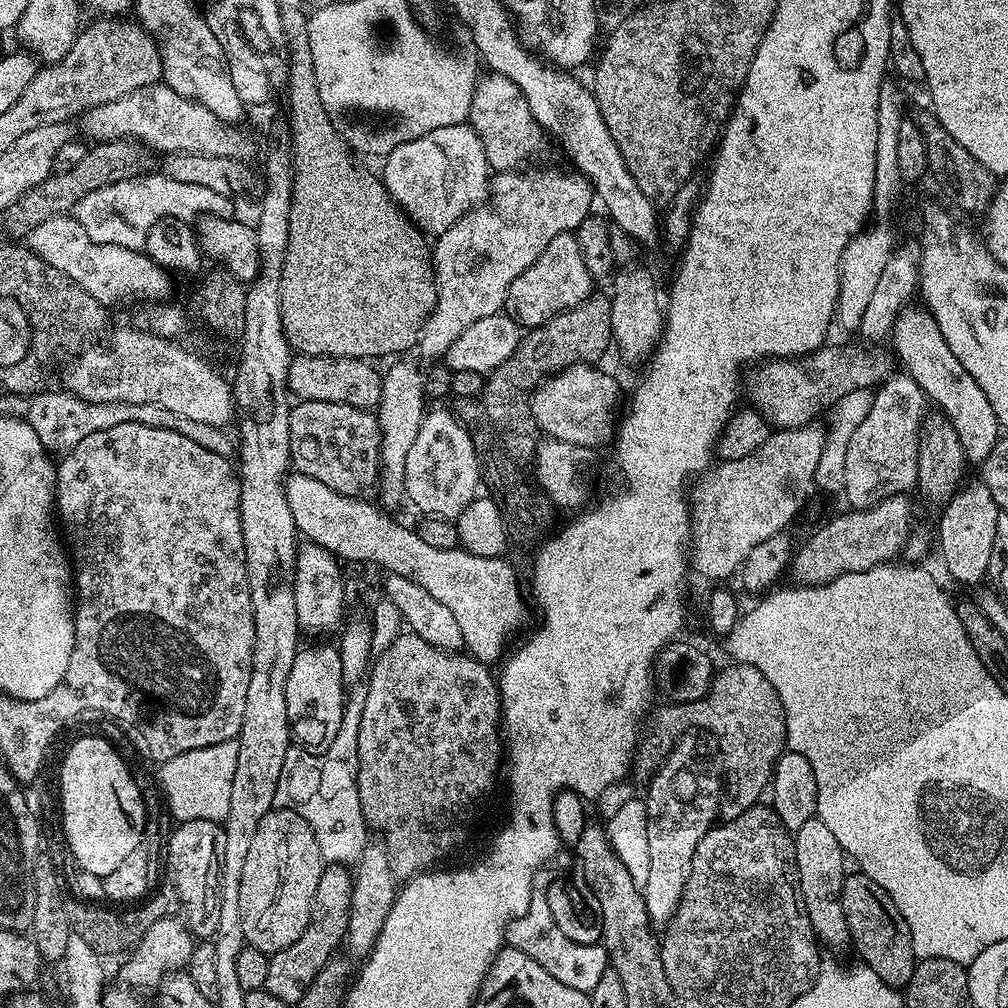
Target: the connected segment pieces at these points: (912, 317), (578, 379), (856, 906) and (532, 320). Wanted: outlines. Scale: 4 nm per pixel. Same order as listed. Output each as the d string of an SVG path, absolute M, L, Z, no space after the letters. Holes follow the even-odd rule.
M912 307L901 309L894 329L896 352L904 363L903 371L912 376L914 382L918 382L925 397L929 401L934 400L944 417L954 426L965 457L969 461L983 462L990 450L994 450L997 438L1002 435L994 406L990 406L990 398L982 394L982 386L970 378L970 370L966 370L966 366L954 358L954 350L950 350L946 344L942 330L938 330L938 322L927 307Z
M587 363L573 364L567 375L554 375L543 385L544 412L537 411L535 418L537 425L543 431L545 428L551 439L574 444L577 448L595 450L608 435L608 439L613 435L612 407L616 400L608 392L615 390L616 380L604 372L595 372L594 369L596 368Z
M856 870L845 875L839 885L840 898L838 904L842 908L846 918L846 926L849 927L851 947L856 947L856 952L861 956L863 967L874 970L882 982L886 982L891 988L903 990L908 987L910 978L917 966L917 958L914 954L914 946L910 938L910 930L898 914L898 906L894 906L894 898L874 882L864 872Z
M571 231L562 232L546 246L527 272L522 273L512 282L506 312L525 329L539 328L553 316L570 308L575 308L593 295L592 284L594 284L594 277L588 273L585 263L582 262L582 252L578 250L575 235ZM524 288L536 292L536 301L533 304L524 300Z

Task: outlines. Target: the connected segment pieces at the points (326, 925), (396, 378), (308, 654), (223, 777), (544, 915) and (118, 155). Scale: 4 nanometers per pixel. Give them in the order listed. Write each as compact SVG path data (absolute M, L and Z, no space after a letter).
M325 867L323 874L318 878L318 890L314 890L314 902L312 903L306 930L302 930L298 942L286 946L286 950L278 950L271 953L268 962L270 970L266 973L266 982L264 983L263 991L274 994L274 998L282 998L282 1002L286 1002L289 1006L294 1006L299 1002L304 991L310 986L310 982L314 982L318 970L322 970L322 966L326 966L326 962L332 959L334 953L339 949L336 947L339 944L341 947L345 943L348 934L348 915L350 914L353 879L353 873L347 867Z
M402 358L399 360L402 360L398 362L399 360L393 361L394 363L386 372L383 373L383 376L381 377L381 380L383 382L383 388L382 388L382 394L380 395L380 402L376 407L376 417L379 422L380 426L380 435L381 435L381 442L380 442L380 474L377 481L377 489L378 493L380 492L380 498L382 500L381 505L388 510L392 510L392 507L395 506L396 502L400 500L404 500L406 493L404 491L405 488L405 470L406 470L406 456L410 452L410 447L414 444L414 439L417 438L418 430L421 428L421 422L424 420L426 415L426 407L424 408L424 394L426 392L426 380L421 372L420 369L417 368L417 366L408 361L404 360L408 358Z
M316 644L313 648L301 647L299 651L297 651L296 657L294 658L294 666L290 666L290 678L286 678L286 714L288 715L288 726L291 739L295 741L299 747L305 750L323 750L327 748L329 744L334 742L334 738L338 734L338 730L344 721L344 706L346 703L346 695L344 696L344 691L346 691L346 685L342 678L342 658L340 657L339 647L332 645L331 648L328 644Z
M227 740L214 746L206 746L198 750L190 750L178 758L170 758L159 765L160 782L163 799L166 801L167 811L172 811L177 821L186 820L214 820L222 822L226 814L230 814L230 786L234 782L234 766L238 766L238 743Z
M548 870L536 873L535 878L532 879L530 904L526 906L524 914L508 924L506 944L507 947L522 950L522 954L534 958L534 962L538 962L538 966L542 966L542 970L546 970L546 974L558 978L558 982L562 982L562 986L571 986L573 990L582 990L590 994L594 990L594 986L598 986L598 978L602 978L602 974L609 971L608 951L604 949L603 943L579 944L562 934L562 930L558 928L557 922L550 914L547 901L548 884L553 879L553 873L548 873Z
M125 139L93 143L90 151L73 168L65 172L53 171L40 185L22 194L5 209L2 212L5 230L20 234L20 236L27 235L32 228L45 220L71 213L75 204L91 191L122 182L124 179L143 176L149 167L147 166L148 156L150 156L149 149L139 140Z

